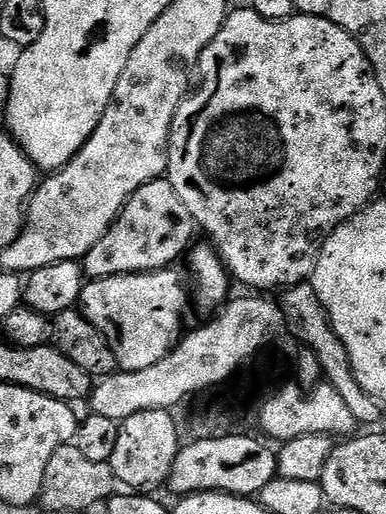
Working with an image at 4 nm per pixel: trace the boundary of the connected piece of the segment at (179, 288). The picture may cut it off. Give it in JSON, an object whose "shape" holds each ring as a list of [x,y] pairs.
{"shape":[[[166,268],[148,270],[145,274],[116,274],[114,277],[86,281],[77,306],[82,317],[86,318],[107,342],[121,370],[139,372],[143,368],[151,368],[151,364],[159,364],[159,360],[163,360],[163,356],[167,356],[181,341],[185,309],[191,306],[191,290],[187,285],[186,275],[182,271],[181,274],[177,268]]]}

